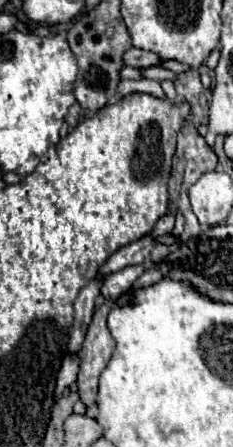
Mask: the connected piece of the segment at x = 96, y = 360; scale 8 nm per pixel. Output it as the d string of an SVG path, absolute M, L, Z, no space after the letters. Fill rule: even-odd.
M106 301L96 313L88 327L84 347L80 353L80 371L78 371L78 395L80 401L90 407L96 403L96 391L98 391L98 377L108 365L108 359L112 355L114 339L106 327L108 311L112 309L116 301Z

